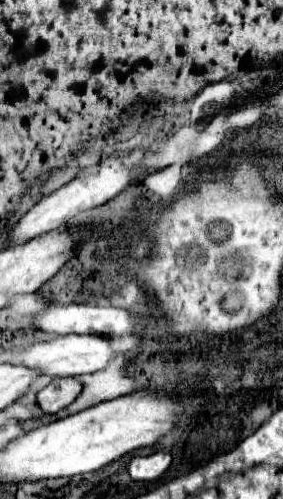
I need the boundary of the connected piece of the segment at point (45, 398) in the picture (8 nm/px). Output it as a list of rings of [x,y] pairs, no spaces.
[[[75,377],[53,379],[47,387],[43,387],[37,393],[37,405],[41,407],[43,413],[53,415],[59,409],[67,407],[69,403],[73,403],[79,393],[81,393],[81,381],[79,379],[75,379]]]

